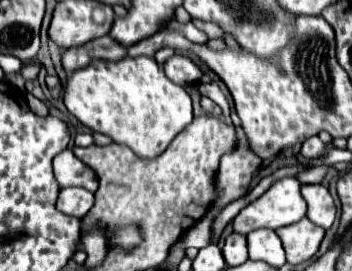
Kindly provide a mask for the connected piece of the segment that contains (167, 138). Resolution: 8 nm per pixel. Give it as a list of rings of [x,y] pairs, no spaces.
[[[131,58],[109,62],[93,60],[87,68],[75,70],[65,86],[67,110],[93,132],[109,136],[115,144],[129,146],[141,158],[159,156],[171,140],[193,120],[191,98],[183,86],[171,82],[153,58]]]

